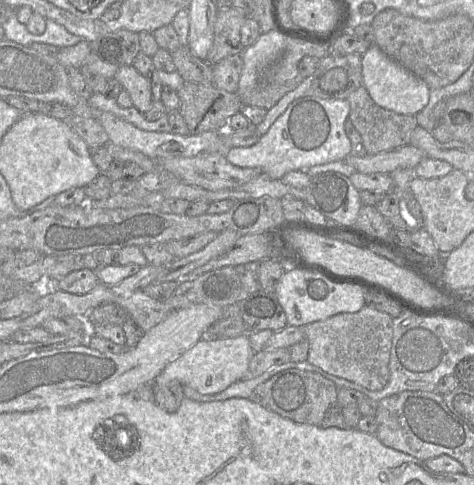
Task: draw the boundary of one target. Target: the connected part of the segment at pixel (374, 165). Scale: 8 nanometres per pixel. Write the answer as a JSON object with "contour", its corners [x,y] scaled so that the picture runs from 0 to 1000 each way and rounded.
{"contour":[[[861,297],[791,320],[772,318],[766,324],[734,320],[726,330],[759,357],[825,359],[840,348],[873,351],[897,324],[890,309]]]}

